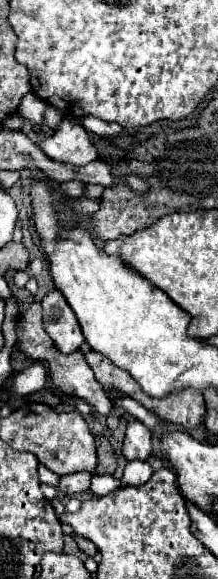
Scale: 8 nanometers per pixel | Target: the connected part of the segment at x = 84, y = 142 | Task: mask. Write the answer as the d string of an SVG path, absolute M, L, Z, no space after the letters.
M62 118L54 134L40 142L40 148L48 158L72 166L86 166L98 160L98 150L90 142L88 132L68 118Z

